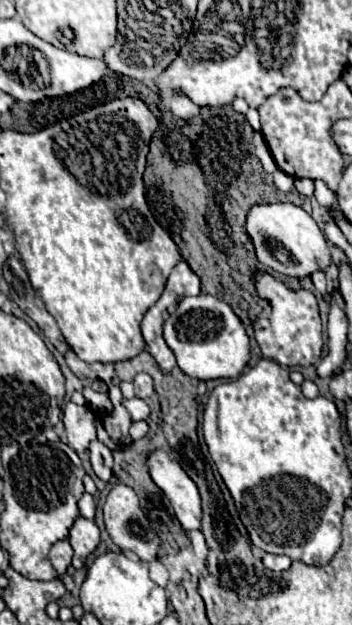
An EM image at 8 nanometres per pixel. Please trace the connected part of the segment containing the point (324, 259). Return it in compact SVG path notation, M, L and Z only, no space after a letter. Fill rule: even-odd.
M253 204L247 212L245 232L255 246L257 260L281 274L303 278L317 268L325 270L329 266L329 246L323 232L317 222L295 204Z

